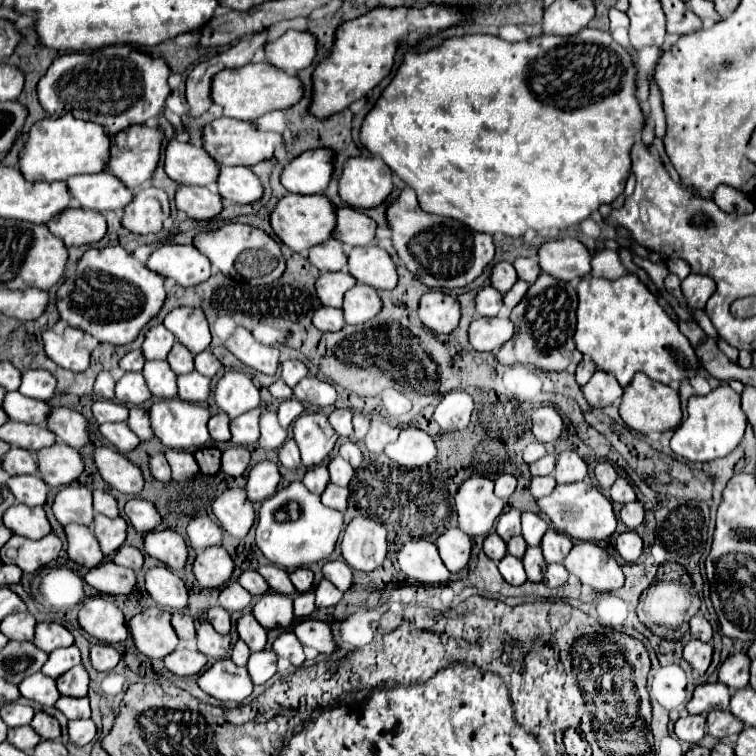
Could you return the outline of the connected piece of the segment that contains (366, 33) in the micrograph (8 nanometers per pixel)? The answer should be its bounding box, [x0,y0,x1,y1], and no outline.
[308,4,464,120]

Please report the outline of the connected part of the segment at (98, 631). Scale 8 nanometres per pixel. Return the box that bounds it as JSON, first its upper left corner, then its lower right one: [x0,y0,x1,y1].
[78,598,128,644]

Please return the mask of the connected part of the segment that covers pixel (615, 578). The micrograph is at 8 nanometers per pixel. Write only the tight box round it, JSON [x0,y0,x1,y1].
[562,542,624,592]

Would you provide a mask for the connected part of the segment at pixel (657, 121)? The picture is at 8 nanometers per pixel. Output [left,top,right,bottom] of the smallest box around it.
[648,74,664,138]

